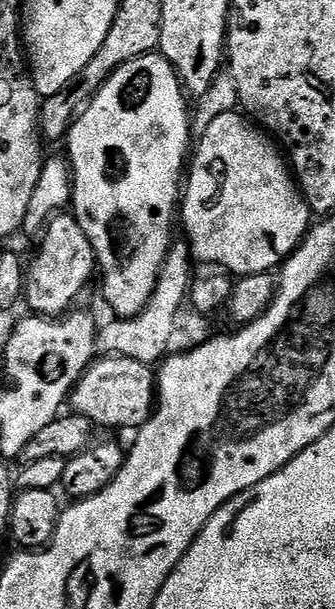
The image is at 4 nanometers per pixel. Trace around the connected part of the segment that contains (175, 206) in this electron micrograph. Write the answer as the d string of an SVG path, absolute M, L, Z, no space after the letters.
M160 53L145 55L120 65L120 69L116 69L112 73L110 80L87 103L85 111L75 119L68 132L68 144L70 143L68 162L74 176L72 214L78 220L80 229L84 229L84 233L92 245L96 267L100 272L100 279L102 275L102 295L106 298L107 305L115 311L114 315L119 320L134 319L146 310L150 299L154 295L154 290L157 289L162 267L165 265L166 258L169 255L172 244L172 236L170 237L170 234L174 231L174 223L176 227L176 216L180 211L180 192L184 187L184 172L188 167L188 152L191 150L192 115L189 110L186 112L186 101L188 101L187 92L184 90L183 84L179 82L178 75L174 72L174 66Z

